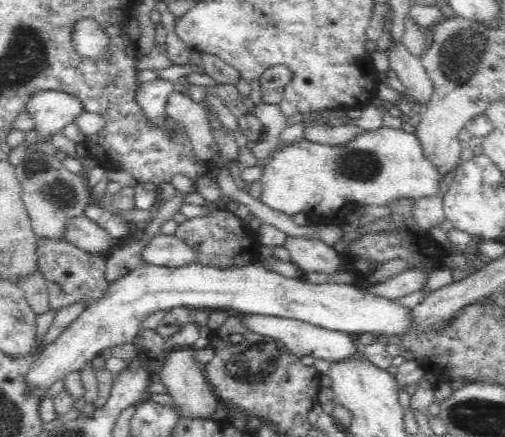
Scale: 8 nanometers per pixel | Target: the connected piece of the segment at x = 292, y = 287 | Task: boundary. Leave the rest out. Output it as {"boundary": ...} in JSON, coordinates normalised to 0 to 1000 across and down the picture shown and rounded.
{"boundary":[[[515,600],[483,609],[475,616],[422,616],[374,602],[349,616],[323,611],[295,611],[275,606],[263,622],[236,634],[222,652],[212,654],[200,677],[176,691],[172,705],[133,746],[133,751],[103,783],[87,792],[85,801],[65,824],[55,870],[69,881],[79,897],[93,899],[107,872],[125,867],[129,856],[152,847],[180,817],[206,812],[224,792],[236,787],[267,787],[273,764],[283,746],[283,732],[307,714],[333,712],[341,705],[364,700],[388,712],[394,707],[422,714],[442,709],[455,719],[523,719],[554,723],[556,728],[580,728],[648,755],[677,760],[689,767],[711,769],[715,764],[758,764],[762,778],[768,769],[792,771],[812,783],[830,764],[879,764],[895,748],[909,716],[869,728],[853,741],[832,741],[816,712],[816,705],[798,700],[784,684],[747,677],[723,661],[723,648],[681,650],[671,643],[648,643],[638,650],[620,650],[604,638],[580,638],[554,629],[549,622],[527,618]]]}

